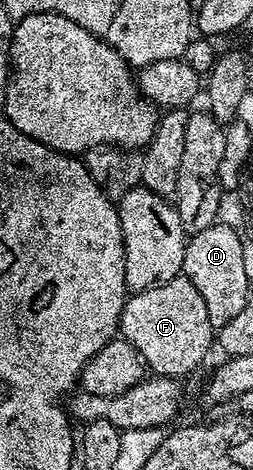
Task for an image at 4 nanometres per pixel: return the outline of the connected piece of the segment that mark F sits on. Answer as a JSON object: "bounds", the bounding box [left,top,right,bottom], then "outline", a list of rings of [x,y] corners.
{"bounds":[118,276,214,380],"outline":[[[183,276],[158,288],[131,295],[122,308],[118,334],[136,349],[153,375],[177,380],[198,369],[208,349],[214,346],[214,327],[210,324],[206,303],[198,288]]]}

